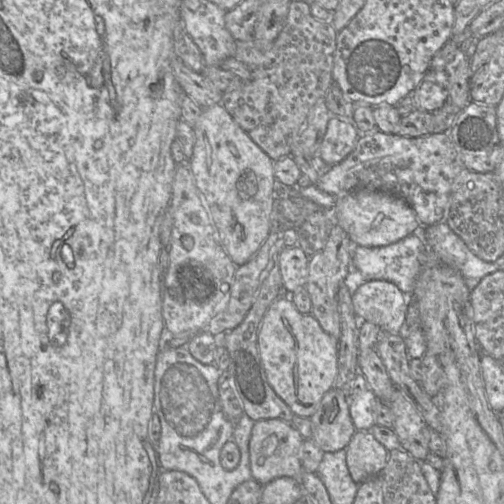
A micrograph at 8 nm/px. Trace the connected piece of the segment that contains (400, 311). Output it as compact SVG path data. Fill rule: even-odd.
M362 281L352 293L352 304L360 321L369 321L383 331L401 334L407 312L407 295L393 283Z

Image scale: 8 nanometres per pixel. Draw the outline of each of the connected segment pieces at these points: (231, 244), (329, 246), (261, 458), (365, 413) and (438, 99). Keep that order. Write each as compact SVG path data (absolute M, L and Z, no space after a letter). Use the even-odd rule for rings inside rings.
M220 103L204 107L193 130L195 143L193 155L188 161L189 168L196 186L208 203L224 249L232 261L240 266L253 257L270 232L277 187L274 161L240 128Z
M334 222L331 226L325 247L309 257L308 260L308 278L304 287L311 298L311 314L317 319L321 328L337 340L339 340L341 335L337 292L340 285L344 283L345 279L351 273L353 245L347 233Z
M273 418L255 421L249 443L253 479L262 485L284 476L299 479L304 471L299 458L299 450L304 440L301 433L284 420Z
M357 373L348 398L350 417L357 431L369 430L375 425L374 408L378 401L365 377Z
M428 69L411 92L414 109L433 112L448 100L448 74L446 70Z

